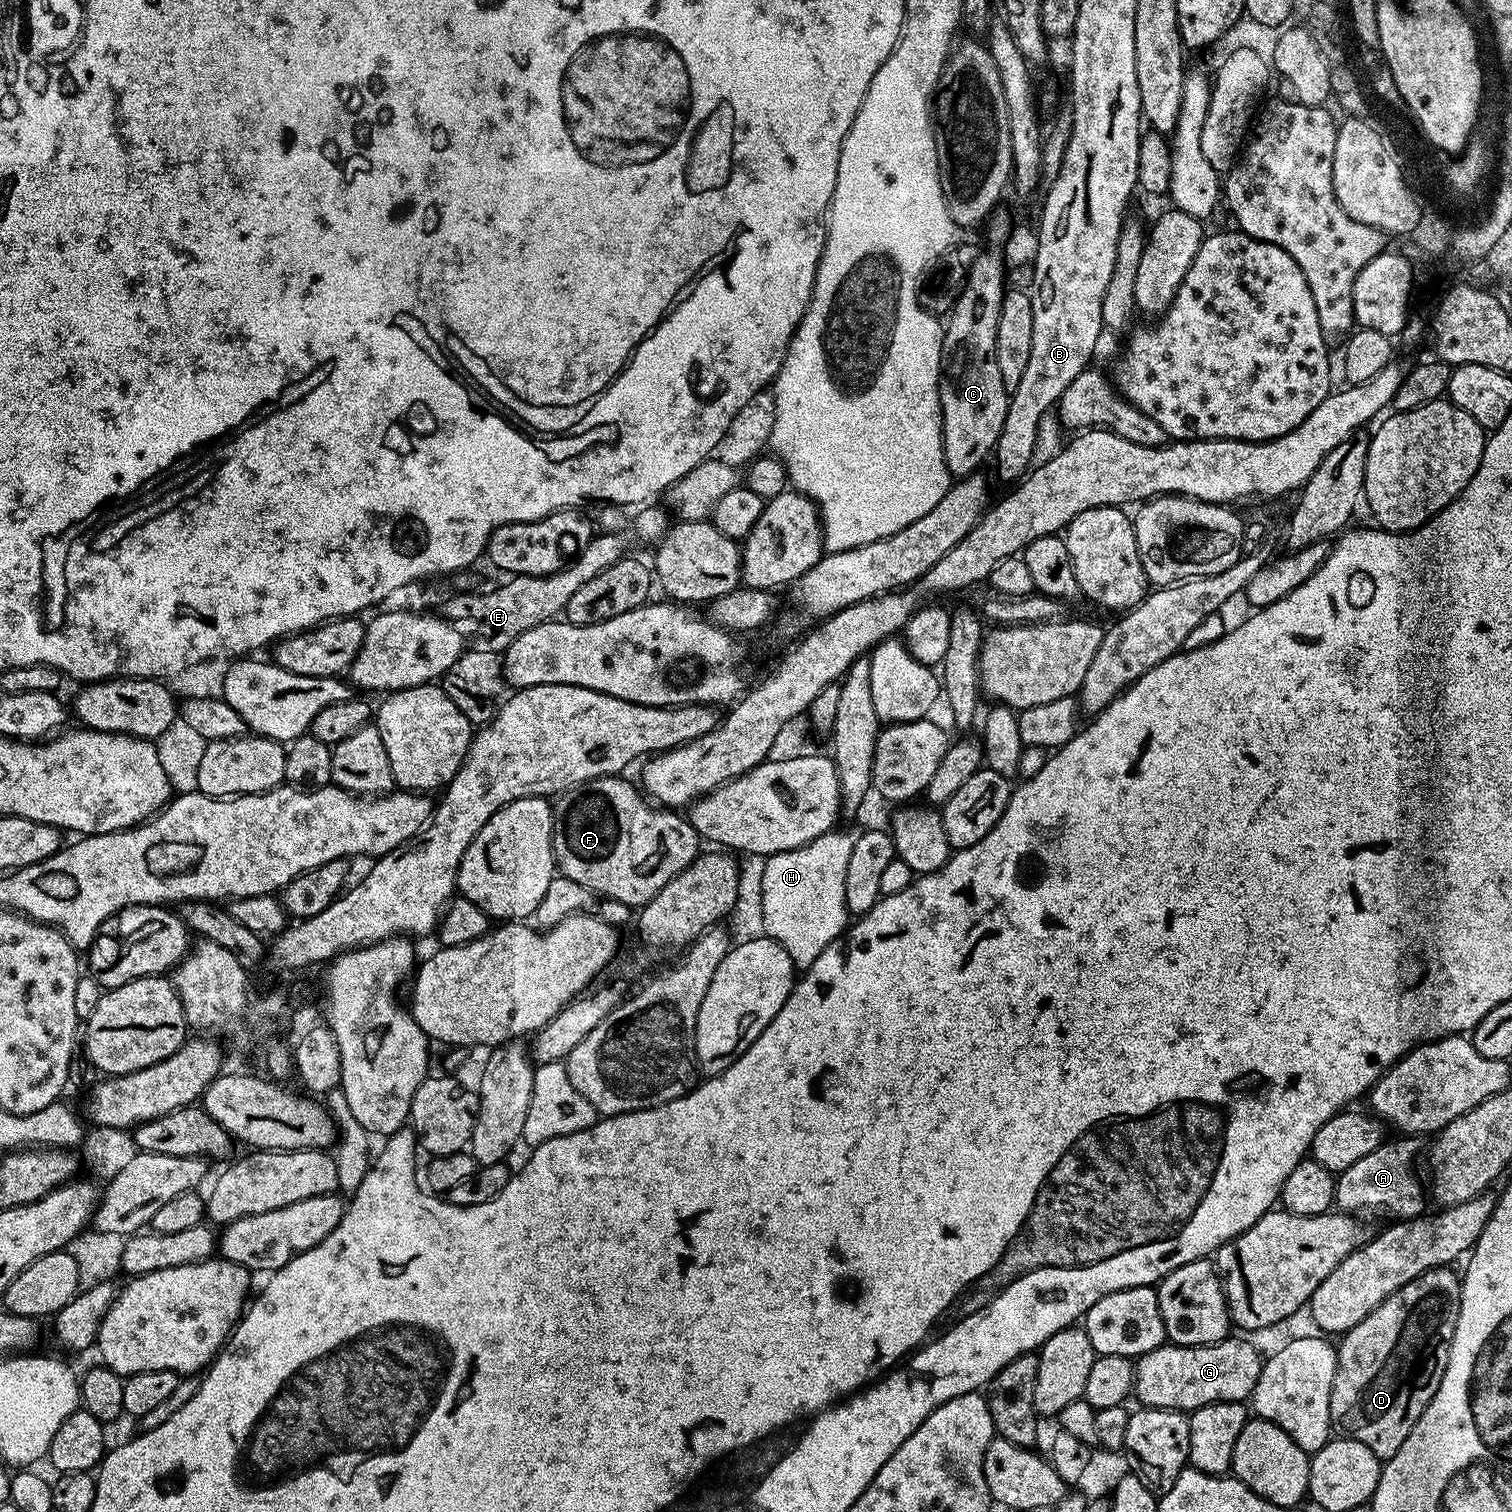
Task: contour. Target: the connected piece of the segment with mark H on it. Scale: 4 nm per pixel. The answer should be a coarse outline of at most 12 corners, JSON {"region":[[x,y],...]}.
{"region":[[855,833],[766,859],[765,932],[807,970],[843,935]]}

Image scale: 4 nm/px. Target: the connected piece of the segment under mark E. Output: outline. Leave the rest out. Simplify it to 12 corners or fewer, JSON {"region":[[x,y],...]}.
{"region":[[596,534],[549,576],[513,575],[493,592],[443,601],[472,624],[473,649],[503,654],[555,621],[574,590],[625,559],[622,537]]}

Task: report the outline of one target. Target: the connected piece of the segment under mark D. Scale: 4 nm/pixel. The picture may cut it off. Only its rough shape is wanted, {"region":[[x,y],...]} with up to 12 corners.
{"region":[[1461,1277],[1394,1290],[1336,1350],[1332,1427],[1388,1461],[1448,1365]]}

